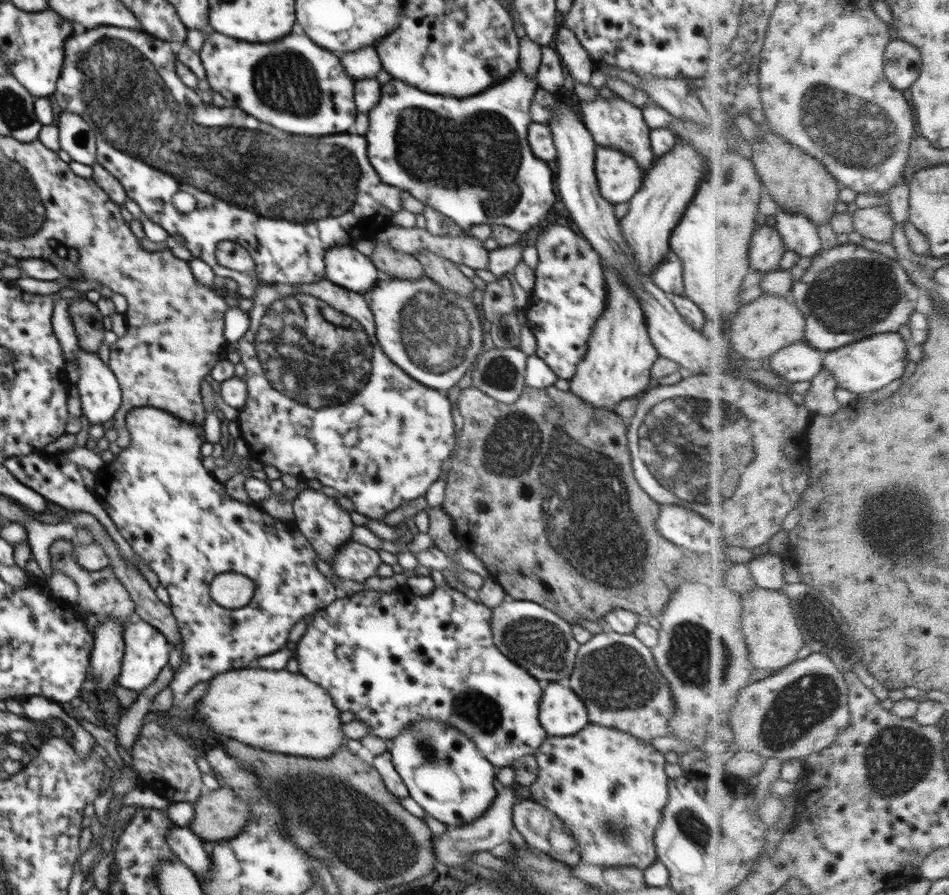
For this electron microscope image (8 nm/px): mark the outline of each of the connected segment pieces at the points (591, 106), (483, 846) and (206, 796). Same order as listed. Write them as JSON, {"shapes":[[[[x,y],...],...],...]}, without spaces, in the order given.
{"shapes":[[[[600,95],[596,97],[596,100],[580,100],[580,106],[580,110],[582,110],[581,122],[590,132],[595,144],[630,155],[638,163],[642,173],[646,174],[656,157],[650,148],[649,133],[651,128],[644,121],[642,109],[619,96],[606,99]]],[[[499,786],[497,795],[494,797],[489,809],[476,821],[469,822],[468,825],[461,827],[449,828],[447,826],[444,835],[431,836],[435,855],[438,863],[446,864],[446,866],[465,866],[466,862],[470,862],[470,853],[486,850],[496,851],[504,840],[510,838],[510,830],[515,827],[513,823],[513,806],[518,801],[518,797],[514,794],[511,786]]],[[[219,786],[218,790],[202,794],[194,806],[194,818],[188,828],[209,844],[238,836],[251,818],[251,804],[247,804],[246,801],[235,795],[230,787]]]]}

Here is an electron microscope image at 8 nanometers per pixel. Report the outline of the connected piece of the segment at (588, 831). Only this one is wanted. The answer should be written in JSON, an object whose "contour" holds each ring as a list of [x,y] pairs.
{"contour":[[[588,723],[586,728],[577,732],[573,736],[566,737],[547,737],[545,742],[535,752],[535,757],[538,765],[538,778],[529,786],[531,798],[538,804],[554,811],[554,814],[565,824],[565,827],[570,831],[570,834],[576,839],[579,846],[581,862],[593,864],[601,868],[609,866],[628,866],[639,869],[648,868],[657,858],[655,851],[654,833],[658,823],[662,820],[662,813],[666,803],[668,802],[668,785],[669,778],[664,773],[664,766],[667,760],[664,754],[658,752],[650,743],[638,741],[638,738],[622,732],[615,727]]]}

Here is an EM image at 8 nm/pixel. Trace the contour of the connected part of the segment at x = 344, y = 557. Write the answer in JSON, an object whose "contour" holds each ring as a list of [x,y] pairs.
{"contour":[[[350,540],[334,553],[330,565],[335,576],[364,582],[377,575],[378,566],[382,563],[378,550]]]}

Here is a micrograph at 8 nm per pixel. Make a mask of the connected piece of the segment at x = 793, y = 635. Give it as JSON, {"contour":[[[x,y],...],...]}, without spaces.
{"contour":[[[758,587],[754,592],[744,594],[743,602],[745,634],[752,650],[754,665],[758,669],[770,670],[772,675],[776,675],[798,661],[798,654],[807,643],[798,623],[798,616],[792,607],[792,599],[783,589]]]}

